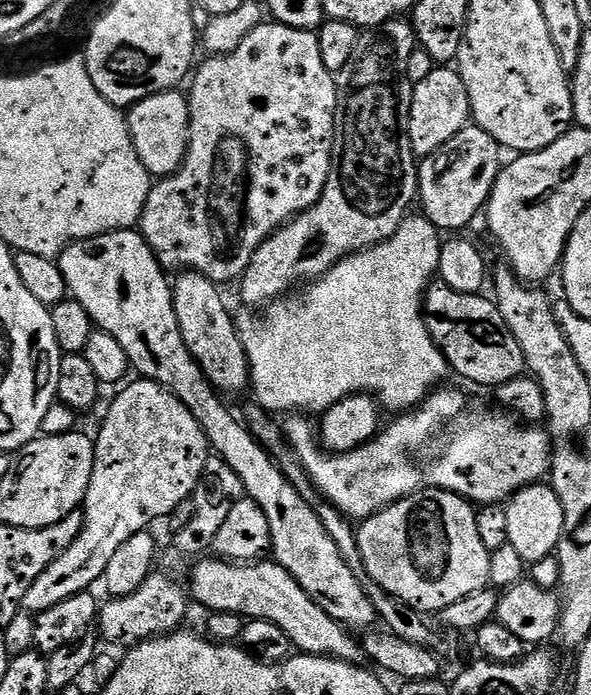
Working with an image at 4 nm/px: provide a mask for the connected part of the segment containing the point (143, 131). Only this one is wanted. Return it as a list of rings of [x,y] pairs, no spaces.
[[[183,91],[159,92],[142,102],[133,104],[126,112],[128,129],[134,142],[134,150],[146,166],[149,176],[159,178],[173,176],[182,166],[190,138],[190,110]]]

